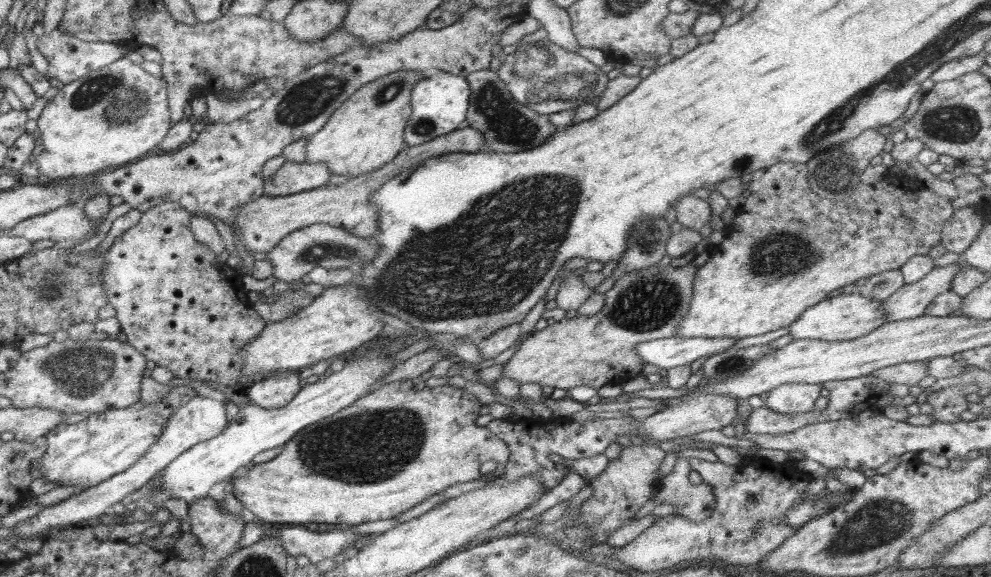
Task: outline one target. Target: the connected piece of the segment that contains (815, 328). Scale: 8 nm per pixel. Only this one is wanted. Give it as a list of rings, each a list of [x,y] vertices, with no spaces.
[[[840,294],[834,298],[824,298],[814,307],[806,309],[798,319],[789,326],[789,334],[794,339],[814,339],[832,341],[854,340],[882,326],[887,320],[883,317],[880,302],[853,294]]]

